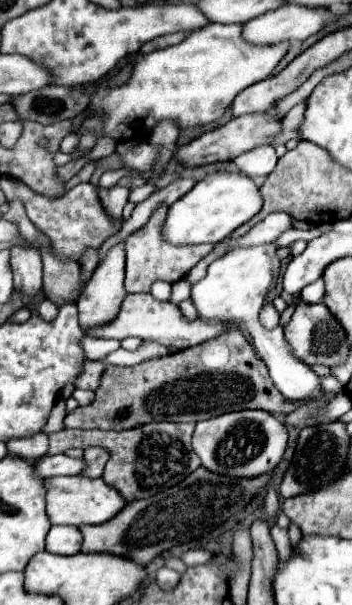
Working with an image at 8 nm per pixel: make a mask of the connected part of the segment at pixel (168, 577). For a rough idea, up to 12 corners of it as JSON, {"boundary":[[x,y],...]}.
{"boundary":[[160,567],[156,571],[156,583],[162,589],[175,587],[181,575]]}

